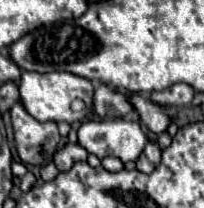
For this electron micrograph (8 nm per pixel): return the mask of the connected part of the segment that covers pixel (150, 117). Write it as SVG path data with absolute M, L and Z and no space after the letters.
M129 93L129 99L133 101L133 105L135 105L135 109L137 109L139 117L141 117L141 123L145 123L149 131L159 135L169 127L171 119L159 105L153 105L153 101L149 101L149 99L141 97L141 95L131 95Z

